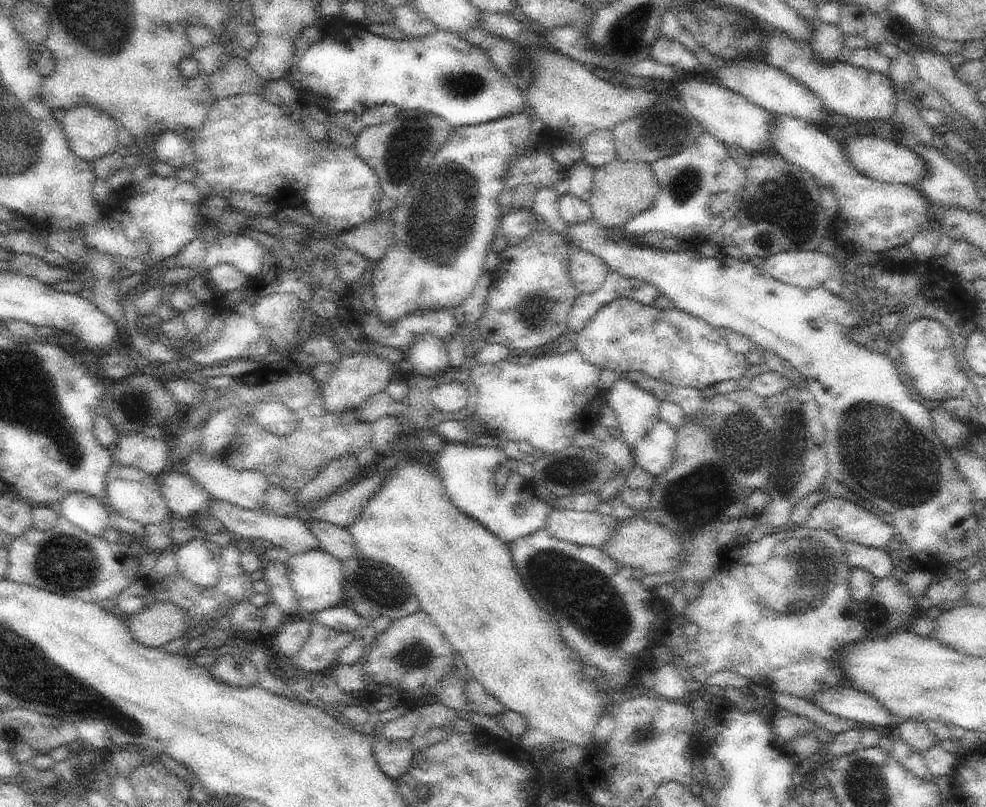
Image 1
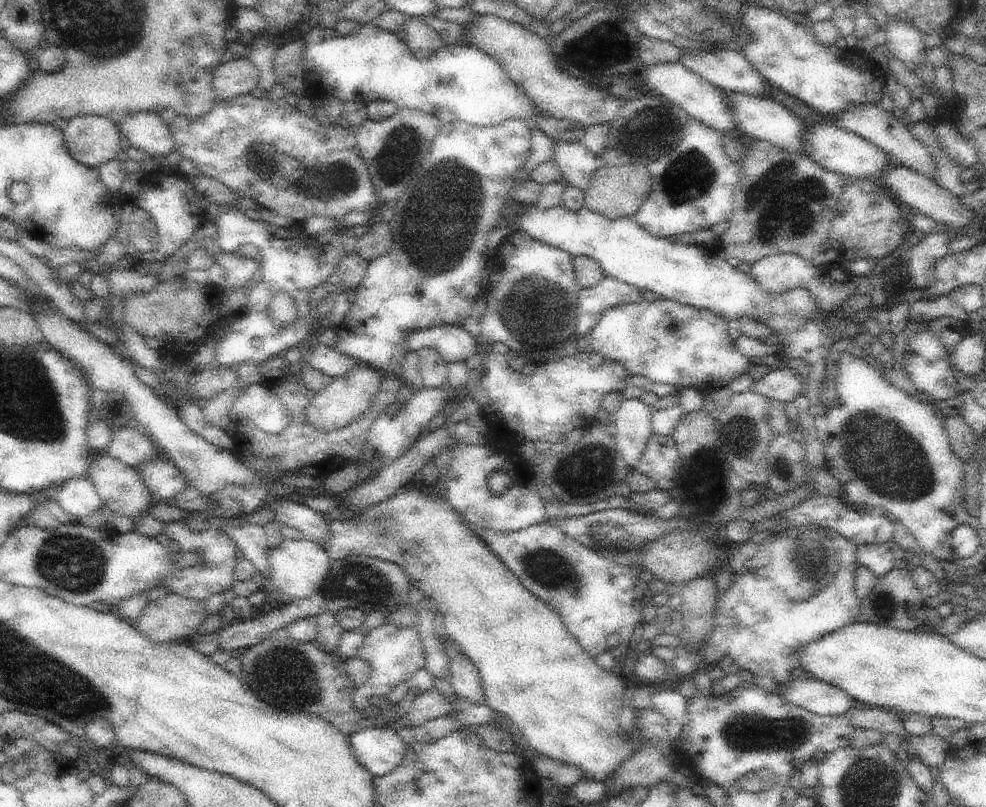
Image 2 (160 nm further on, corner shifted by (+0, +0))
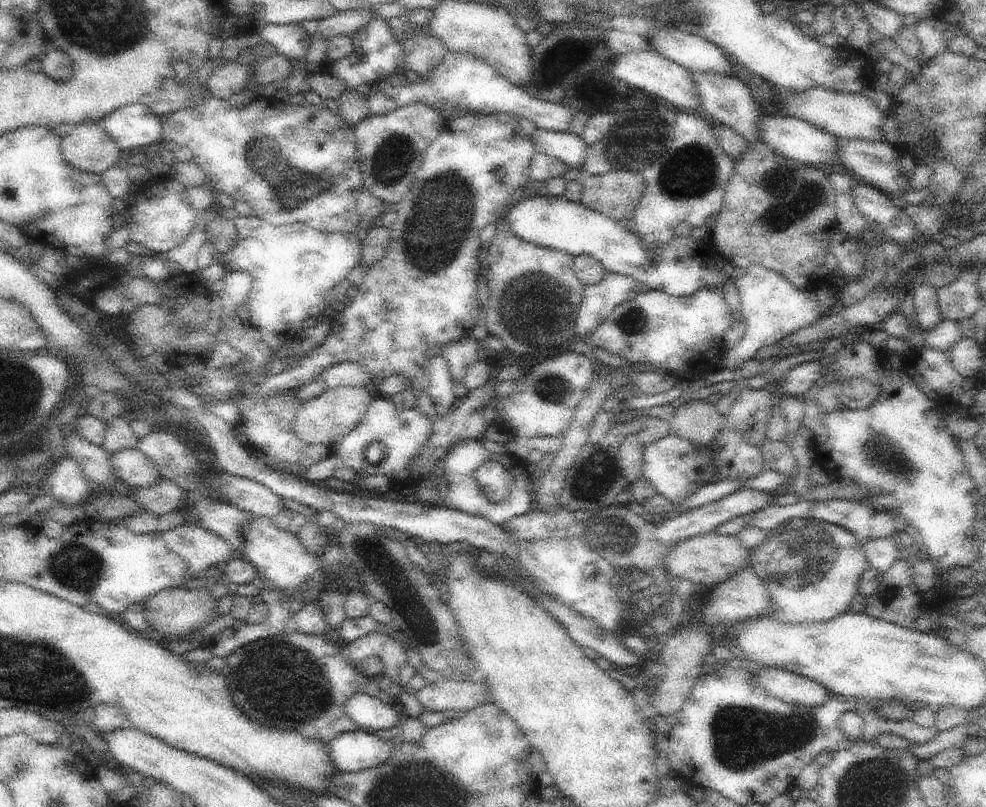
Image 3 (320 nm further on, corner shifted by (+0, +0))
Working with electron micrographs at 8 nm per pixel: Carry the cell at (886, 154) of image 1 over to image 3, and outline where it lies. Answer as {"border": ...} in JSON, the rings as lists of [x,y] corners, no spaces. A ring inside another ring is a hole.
{"border":[[[784,115],[766,116],[759,120],[759,138],[768,148],[783,154],[786,158],[796,159],[807,165],[826,166],[827,168],[839,168],[837,160],[837,137],[828,134],[820,127],[809,122]]]}

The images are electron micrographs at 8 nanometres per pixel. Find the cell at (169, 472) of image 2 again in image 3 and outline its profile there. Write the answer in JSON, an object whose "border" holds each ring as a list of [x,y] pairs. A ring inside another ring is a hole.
{"border":[[[138,448],[120,449],[112,453],[111,463],[120,484],[125,487],[146,488],[155,485],[162,477],[155,462]]]}

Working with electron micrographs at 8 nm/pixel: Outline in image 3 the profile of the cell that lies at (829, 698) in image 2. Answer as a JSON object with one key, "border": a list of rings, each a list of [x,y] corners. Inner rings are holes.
{"border":[[[764,667],[754,676],[768,694],[787,703],[820,706],[832,696],[819,682],[784,669]]]}

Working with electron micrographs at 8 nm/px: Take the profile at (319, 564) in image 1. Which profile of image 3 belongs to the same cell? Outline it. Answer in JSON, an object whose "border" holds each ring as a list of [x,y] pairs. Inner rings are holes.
{"border":[[[254,515],[249,517],[251,521],[242,525],[243,545],[241,549],[245,558],[255,566],[258,575],[266,579],[270,586],[295,589],[320,572],[321,556],[308,552],[295,534],[278,528],[268,517]]]}

